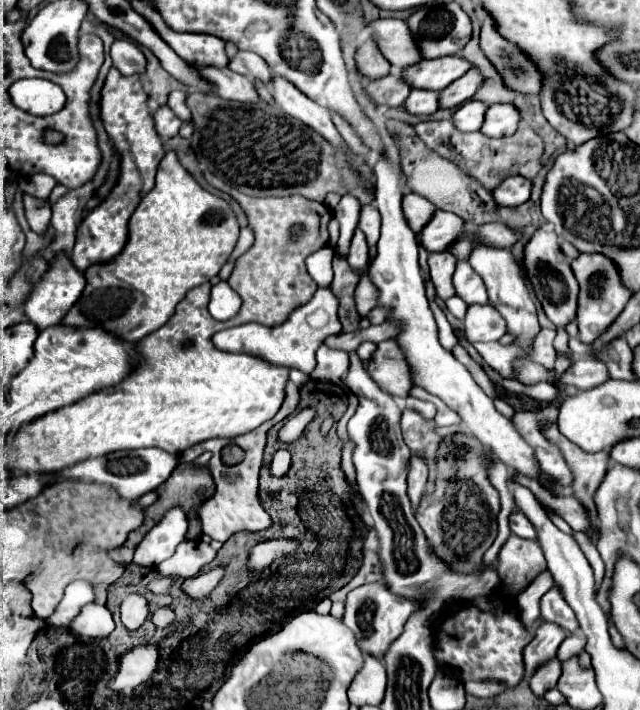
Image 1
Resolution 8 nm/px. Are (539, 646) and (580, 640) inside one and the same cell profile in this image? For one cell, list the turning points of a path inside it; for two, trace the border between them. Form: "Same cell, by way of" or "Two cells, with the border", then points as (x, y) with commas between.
Two cells, with the border (556, 657), (559, 646), (563, 643), (563, 640), (565, 640), (565, 638), (567, 638), (568, 635)

